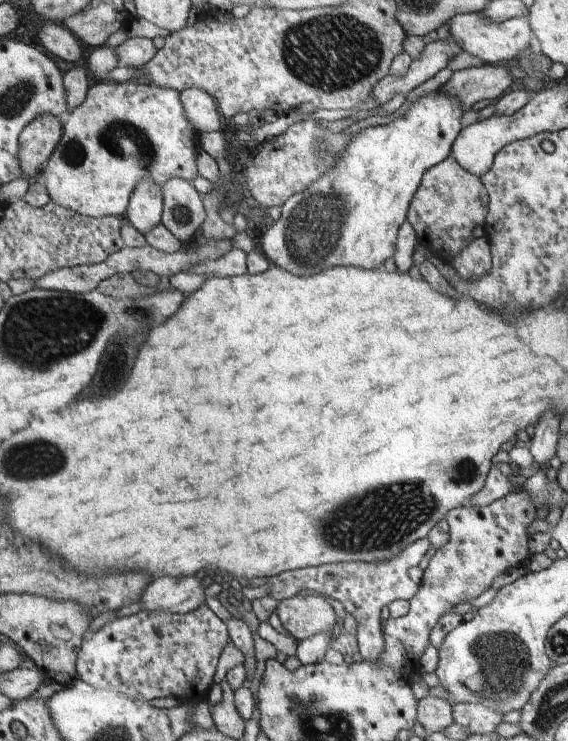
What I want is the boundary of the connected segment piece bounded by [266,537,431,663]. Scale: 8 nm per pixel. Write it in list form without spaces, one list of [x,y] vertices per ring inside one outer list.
[[[426,537],[412,543],[389,561],[328,563],[320,565],[320,568],[284,571],[275,577],[270,577],[266,584],[272,586],[270,596],[279,601],[298,595],[300,590],[314,590],[322,596],[342,602],[345,610],[357,620],[356,637],[363,660],[378,663],[385,649],[385,640],[382,638],[382,628],[380,628],[380,610],[396,599],[410,600],[419,592],[419,584],[409,577],[408,569],[420,564],[430,546],[431,540]]]

